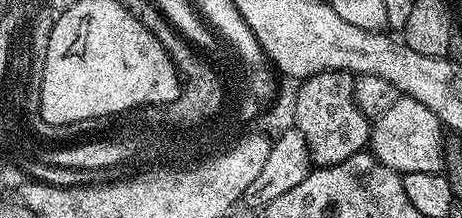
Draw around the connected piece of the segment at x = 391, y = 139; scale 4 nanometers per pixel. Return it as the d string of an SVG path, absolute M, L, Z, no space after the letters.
M401 96L380 118L374 119L371 128L370 153L385 168L395 170L401 176L409 172L440 173L445 166L445 127L438 116L429 112L423 104Z

